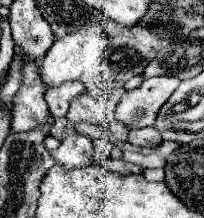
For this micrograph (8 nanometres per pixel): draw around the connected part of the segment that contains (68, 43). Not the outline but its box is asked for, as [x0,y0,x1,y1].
[40,34,108,88]

